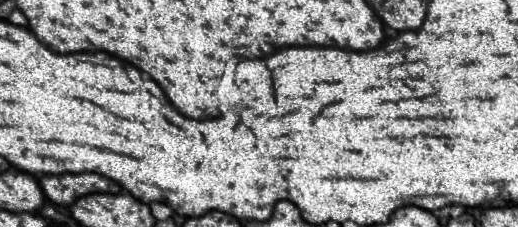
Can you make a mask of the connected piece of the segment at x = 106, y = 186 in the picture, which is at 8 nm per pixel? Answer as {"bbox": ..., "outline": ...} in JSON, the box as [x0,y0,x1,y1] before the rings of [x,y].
{"bbox":[39,172,125,204],"outline":[[[63,172],[63,174],[43,174],[39,178],[39,188],[43,194],[59,204],[71,204],[75,198],[91,192],[107,192],[107,194],[123,194],[125,188],[113,182],[107,176],[99,176],[97,172]]]}

